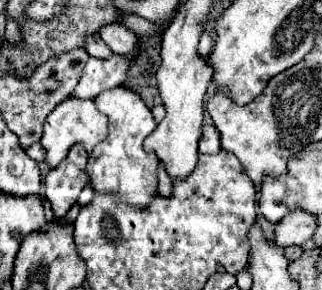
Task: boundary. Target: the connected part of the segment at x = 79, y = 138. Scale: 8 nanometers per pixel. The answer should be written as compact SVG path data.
M68 98L64 102L60 102L46 118L44 122L44 134L40 138L40 146L46 150L46 164L48 168L56 168L70 152L70 148L74 144L82 144L86 148L86 152L90 154L92 146L96 146L96 142L100 138L104 138L106 130L106 116L98 112L96 104L92 100L74 100L74 98Z

